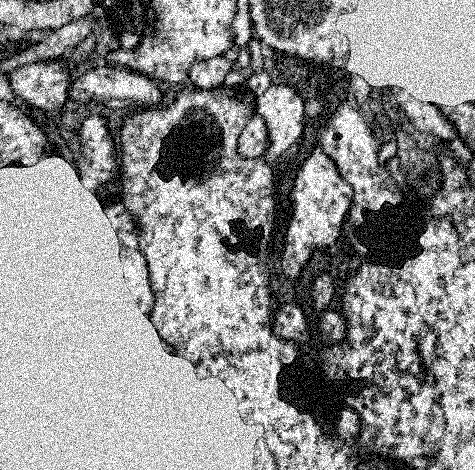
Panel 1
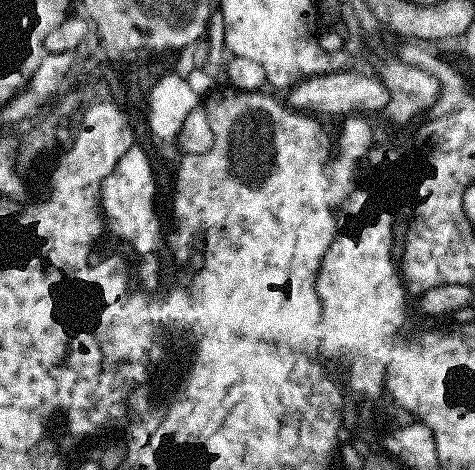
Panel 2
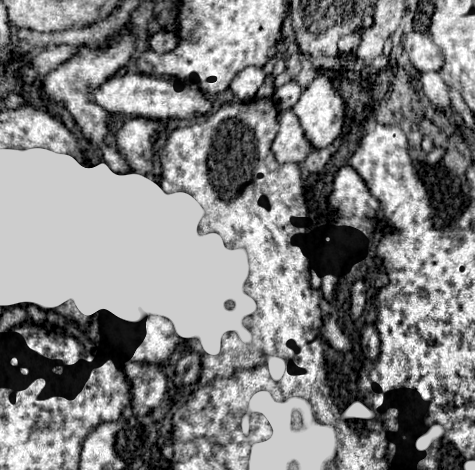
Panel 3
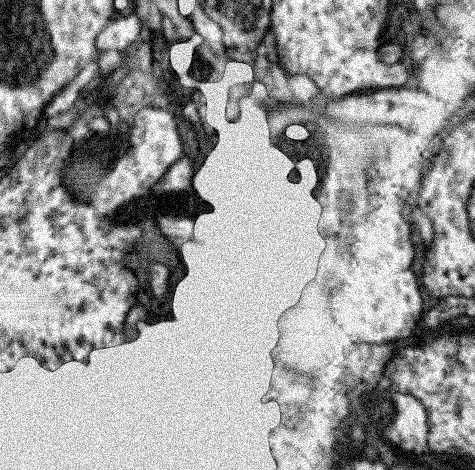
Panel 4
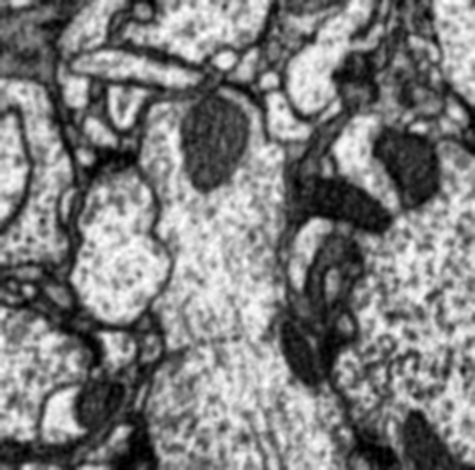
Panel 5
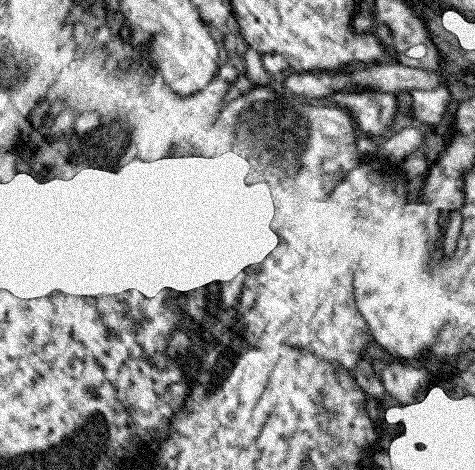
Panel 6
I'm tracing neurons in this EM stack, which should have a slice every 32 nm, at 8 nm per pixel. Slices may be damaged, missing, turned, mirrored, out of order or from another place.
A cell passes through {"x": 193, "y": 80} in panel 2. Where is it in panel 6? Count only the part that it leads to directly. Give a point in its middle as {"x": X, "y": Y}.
{"x": 227, "y": 73}

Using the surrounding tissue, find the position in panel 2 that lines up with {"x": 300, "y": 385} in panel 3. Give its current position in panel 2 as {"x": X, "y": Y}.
{"x": 226, "y": 359}

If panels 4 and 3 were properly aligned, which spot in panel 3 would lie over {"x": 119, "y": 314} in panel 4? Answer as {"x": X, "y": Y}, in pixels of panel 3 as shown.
{"x": 386, "y": 338}

